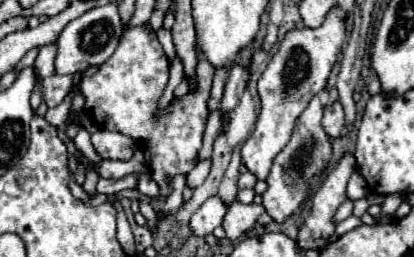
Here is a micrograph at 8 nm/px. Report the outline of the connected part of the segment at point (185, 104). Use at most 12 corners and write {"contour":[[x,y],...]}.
{"contour":[[131,27],[93,75],[85,113],[101,129],[149,139],[153,180],[197,163],[213,67],[197,89],[157,109],[169,63]]}

